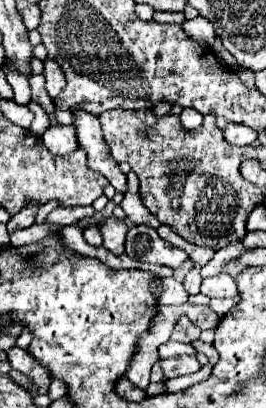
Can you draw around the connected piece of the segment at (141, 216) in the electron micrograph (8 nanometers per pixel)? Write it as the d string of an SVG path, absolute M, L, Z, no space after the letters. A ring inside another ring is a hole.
M129 172L127 174L127 182L129 182L129 188L127 188L127 194L121 202L121 208L125 210L127 218L133 222L133 224L145 224L145 226L151 226L151 228L159 228L161 222L149 214L149 210L143 206L141 202L141 196L139 196L139 178Z

